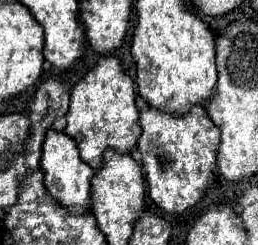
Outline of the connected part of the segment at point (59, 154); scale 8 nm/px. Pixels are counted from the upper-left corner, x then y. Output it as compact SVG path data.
M48 129L46 141L42 145L40 167L44 171L44 187L68 213L82 215L84 211L90 209L90 179L94 175L94 169L80 159L76 143L66 133Z

